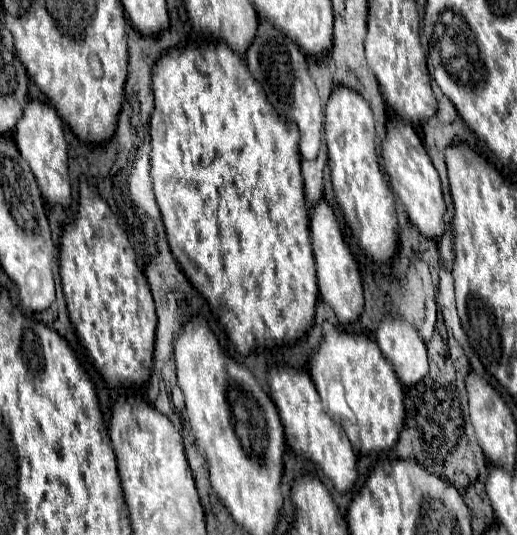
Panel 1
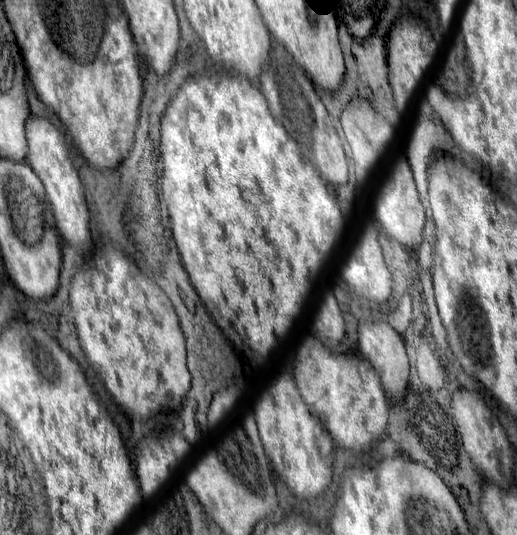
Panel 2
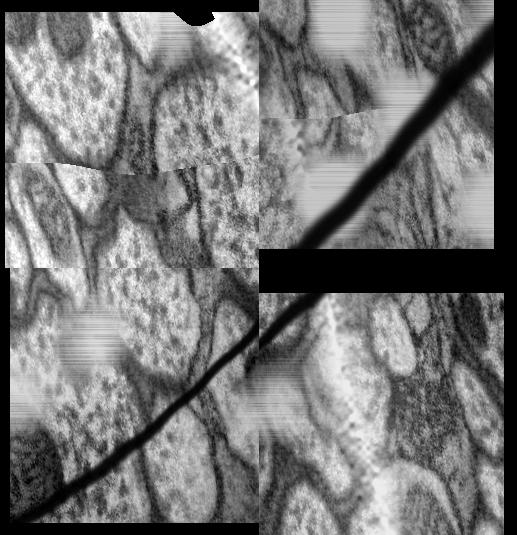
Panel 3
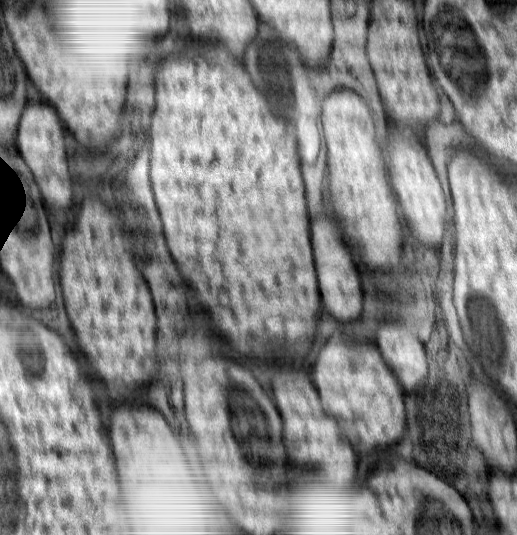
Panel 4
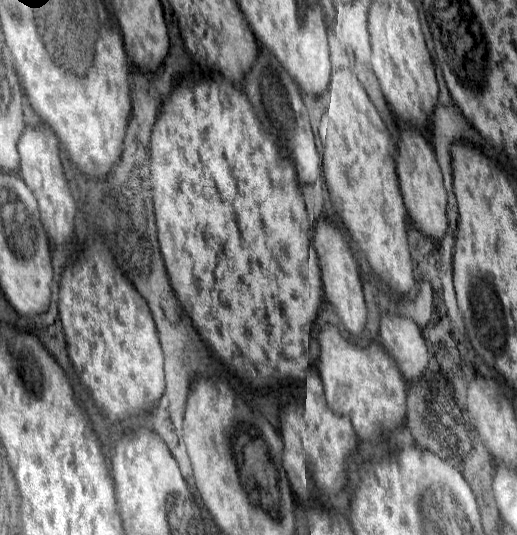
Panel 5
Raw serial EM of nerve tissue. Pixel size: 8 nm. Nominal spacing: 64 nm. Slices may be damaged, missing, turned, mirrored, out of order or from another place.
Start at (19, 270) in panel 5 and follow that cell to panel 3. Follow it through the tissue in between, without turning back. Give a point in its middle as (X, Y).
(52, 234)

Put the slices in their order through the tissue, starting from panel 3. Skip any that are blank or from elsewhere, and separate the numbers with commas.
3, 1, 4, 5, 2

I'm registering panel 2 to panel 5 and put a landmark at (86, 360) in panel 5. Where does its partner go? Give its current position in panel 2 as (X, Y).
(104, 352)

